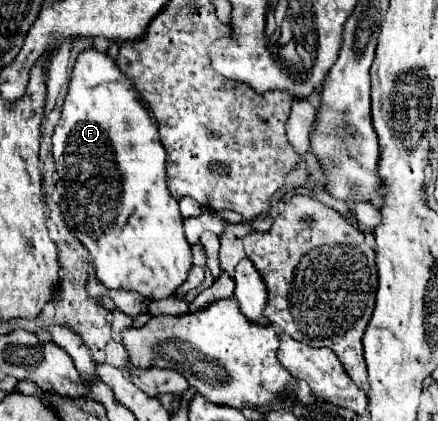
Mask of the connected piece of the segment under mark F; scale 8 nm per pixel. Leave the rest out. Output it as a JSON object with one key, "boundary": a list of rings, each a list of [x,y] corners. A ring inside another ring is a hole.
{"boundary":[[[95,48],[91,50],[85,50],[79,54],[77,58],[77,64],[73,68],[73,78],[71,78],[71,84],[69,84],[69,94],[65,98],[65,104],[63,104],[63,114],[55,126],[55,132],[53,132],[53,160],[55,160],[55,166],[57,166],[57,184],[55,184],[55,194],[57,194],[57,200],[59,200],[59,206],[61,206],[61,212],[63,212],[63,218],[65,222],[69,224],[69,228],[73,230],[73,234],[85,244],[85,248],[89,250],[91,254],[91,264],[95,268],[95,276],[97,280],[109,288],[109,290],[133,290],[133,292],[139,292],[141,296],[149,298],[149,300],[161,300],[161,298],[169,298],[175,294],[175,290],[187,280],[189,276],[189,268],[191,268],[191,246],[187,244],[185,240],[185,234],[183,234],[183,218],[181,218],[181,212],[179,212],[179,206],[177,206],[177,200],[169,194],[169,188],[165,184],[167,176],[165,176],[165,160],[167,160],[167,152],[165,148],[161,146],[161,140],[159,140],[159,132],[157,132],[157,122],[153,118],[153,114],[149,112],[149,108],[141,102],[137,90],[133,88],[131,80],[127,76],[121,74],[121,70],[117,68],[117,64],[109,58],[109,54],[105,52],[97,52]]]}

